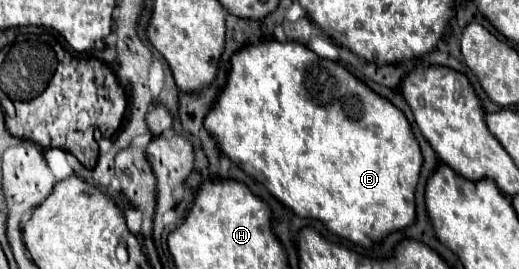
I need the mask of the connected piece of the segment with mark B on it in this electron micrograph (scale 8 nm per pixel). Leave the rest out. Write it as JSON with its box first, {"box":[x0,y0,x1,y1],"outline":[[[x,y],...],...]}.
{"box":[204,41,422,247],"outline":[[[262,41],[256,45],[246,45],[232,57],[232,69],[228,73],[226,85],[220,89],[216,103],[208,111],[204,119],[206,131],[216,139],[220,151],[238,167],[246,171],[252,179],[262,183],[278,201],[282,201],[288,209],[292,209],[300,217],[318,219],[326,225],[326,229],[342,239],[348,239],[352,243],[358,243],[362,247],[372,247],[380,239],[384,239],[388,233],[404,229],[414,223],[416,219],[416,207],[414,207],[414,189],[418,183],[420,167],[422,167],[422,153],[420,147],[412,135],[410,123],[404,117],[400,109],[396,109],[388,99],[376,95],[368,85],[364,85],[360,79],[356,79],[352,73],[348,73],[340,63],[322,59],[310,49],[306,49],[302,43],[296,41]]]}

